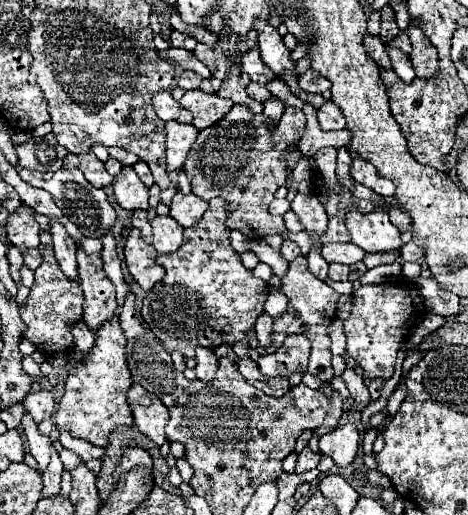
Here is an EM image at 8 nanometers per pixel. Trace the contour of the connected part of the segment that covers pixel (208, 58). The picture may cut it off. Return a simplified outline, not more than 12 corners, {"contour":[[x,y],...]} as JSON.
{"contour":[[252,28],[244,38],[218,36],[214,46],[198,42],[194,54],[214,78],[240,68],[244,52],[258,44]]}

